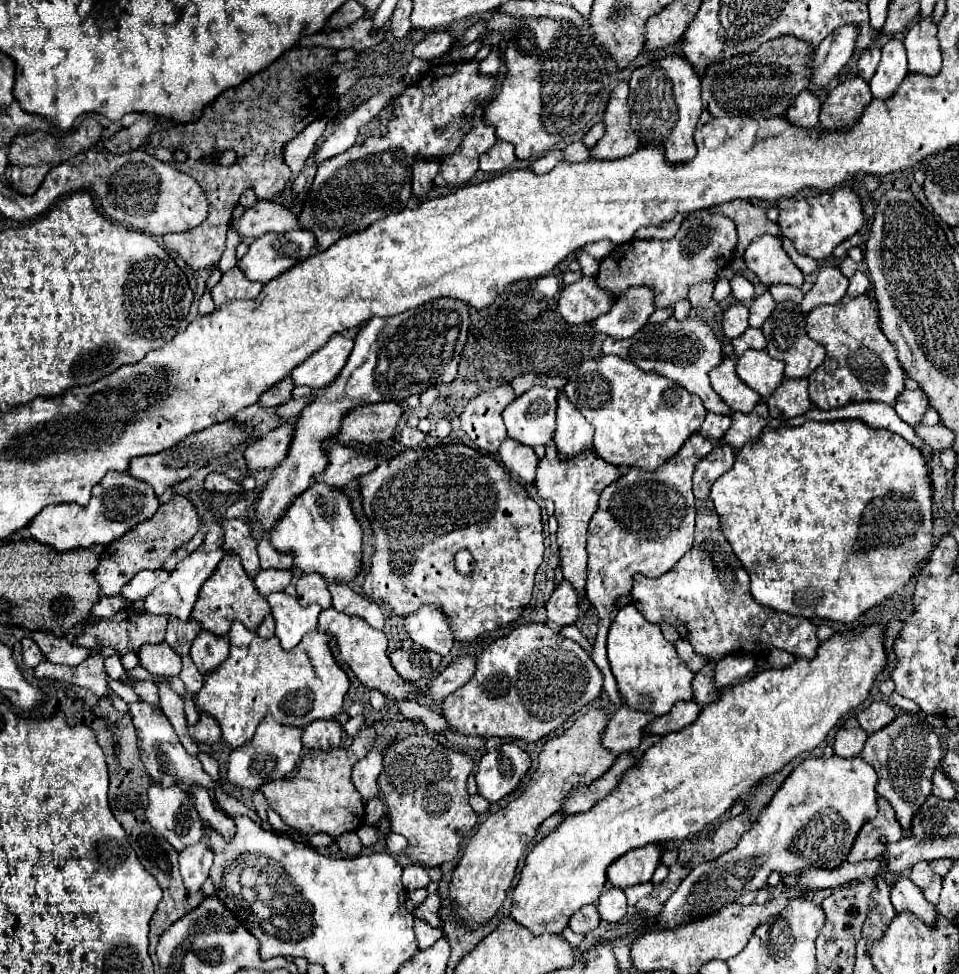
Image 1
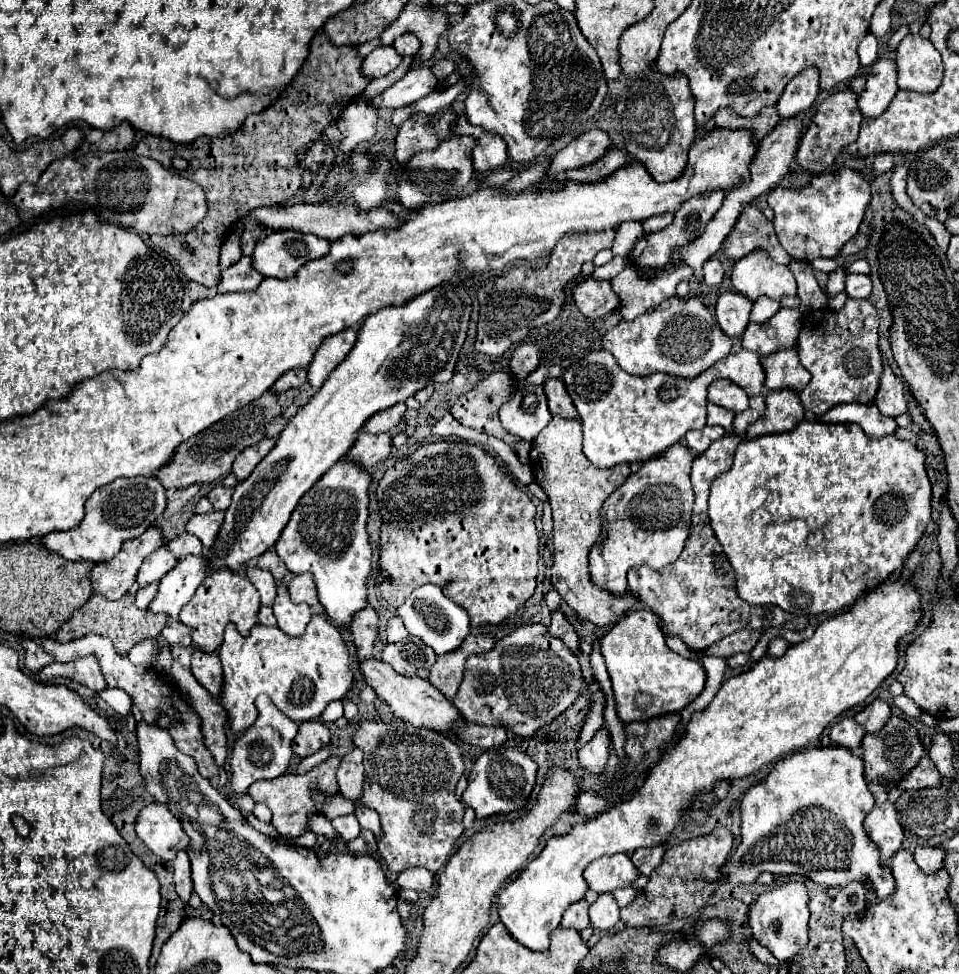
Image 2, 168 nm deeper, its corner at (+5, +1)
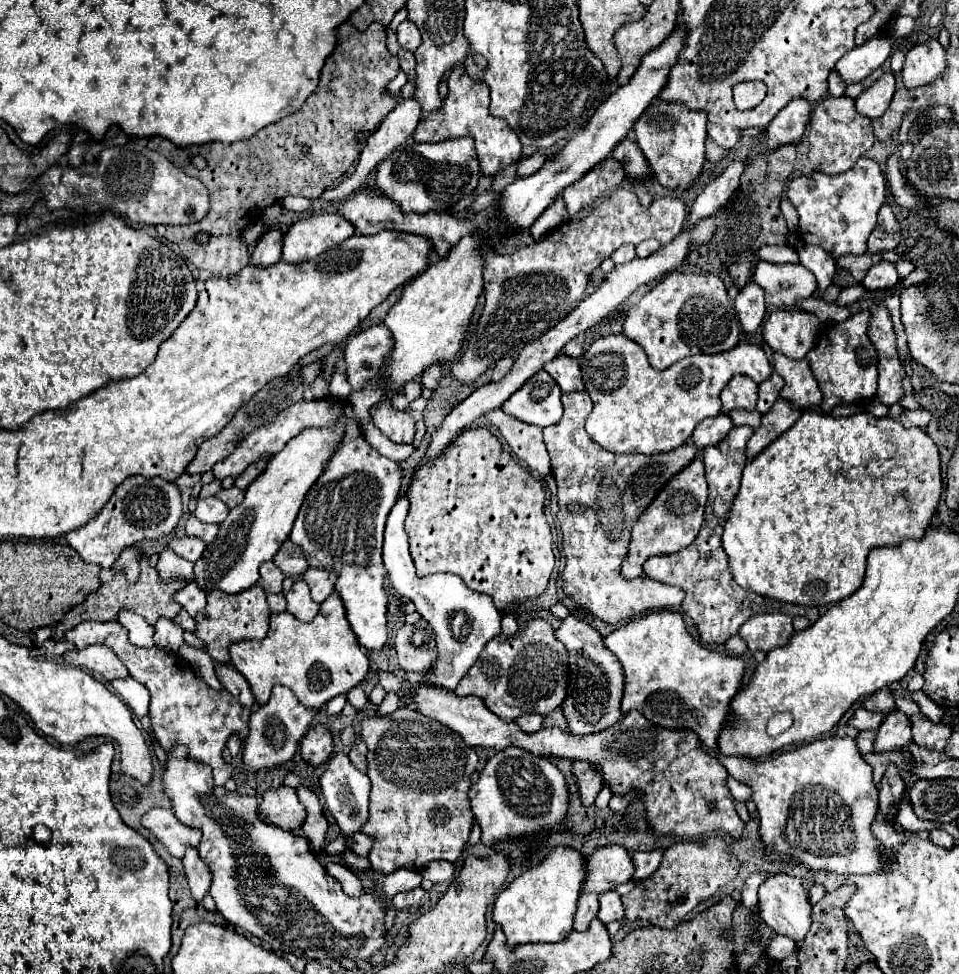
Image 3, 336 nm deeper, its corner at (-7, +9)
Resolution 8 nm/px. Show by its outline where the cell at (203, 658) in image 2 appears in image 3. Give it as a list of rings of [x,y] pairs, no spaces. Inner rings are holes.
[[[217,665],[217,677],[221,685],[243,705],[243,707],[253,707],[255,697],[245,681],[245,677],[233,667],[233,665]]]

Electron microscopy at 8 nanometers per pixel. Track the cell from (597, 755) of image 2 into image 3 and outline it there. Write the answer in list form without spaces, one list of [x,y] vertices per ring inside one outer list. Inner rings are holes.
[[[575,761],[573,763],[573,777],[575,777],[575,785],[579,789],[579,799],[583,807],[589,807],[595,803],[601,787],[603,787],[603,779],[599,777],[599,773],[593,769],[591,763],[587,761]]]

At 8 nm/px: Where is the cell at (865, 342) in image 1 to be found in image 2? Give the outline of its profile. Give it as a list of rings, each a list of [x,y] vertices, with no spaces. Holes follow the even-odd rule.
[[[847,299],[841,311],[817,309],[807,315],[803,329],[799,331],[799,359],[811,373],[809,385],[799,395],[805,411],[821,417],[837,403],[873,403],[879,389],[879,373],[883,373],[883,355],[877,343],[877,327],[879,317],[869,299]]]

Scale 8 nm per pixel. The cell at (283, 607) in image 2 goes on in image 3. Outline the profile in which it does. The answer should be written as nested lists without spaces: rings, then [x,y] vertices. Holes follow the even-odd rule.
[[[301,579],[293,583],[291,591],[285,597],[287,597],[287,611],[291,611],[291,615],[295,615],[299,621],[311,621],[319,611],[319,603],[311,599],[309,589]]]

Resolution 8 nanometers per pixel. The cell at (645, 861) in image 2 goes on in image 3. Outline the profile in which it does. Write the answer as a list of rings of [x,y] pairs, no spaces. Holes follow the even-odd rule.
[[[655,849],[651,853],[645,851],[635,851],[633,853],[633,865],[635,865],[635,873],[633,879],[647,879],[661,863],[661,851]]]

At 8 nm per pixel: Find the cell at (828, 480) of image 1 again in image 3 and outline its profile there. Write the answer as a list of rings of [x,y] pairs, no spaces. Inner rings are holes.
[[[803,411],[797,423],[789,431],[785,431],[779,439],[775,439],[763,453],[759,453],[743,469],[741,489],[739,489],[739,495],[735,497],[735,503],[731,507],[731,513],[721,537],[723,549],[729,559],[731,575],[737,581],[737,585],[743,587],[745,591],[759,593],[763,597],[779,599],[785,603],[799,603],[799,605],[809,605],[809,607],[837,603],[853,595],[861,587],[863,577],[865,577],[865,561],[873,547],[883,547],[883,545],[891,547],[903,539],[923,537],[923,531],[931,523],[931,517],[937,509],[937,503],[941,497],[941,485],[943,483],[941,483],[941,469],[939,469],[939,451],[933,439],[923,429],[919,427],[905,429],[903,425],[899,425],[897,419],[891,419],[891,417],[877,419],[867,411],[851,415],[851,417],[831,417],[831,415],[821,415],[817,411]]]

